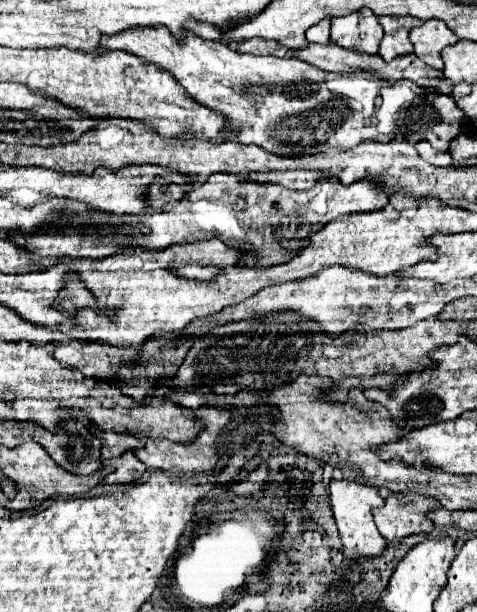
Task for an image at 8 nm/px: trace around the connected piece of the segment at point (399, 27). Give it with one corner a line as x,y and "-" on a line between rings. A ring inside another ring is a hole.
380,16
378,22
384,28
384,38
380,42
380,52
378,54
386,62
390,62
396,56
402,56
402,54
410,54
412,52
408,34
410,34
410,30
414,26
420,26
422,20
410,18
410,16
402,16
402,18
396,18
396,16

